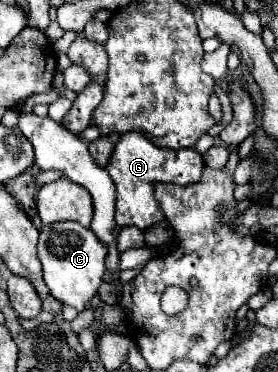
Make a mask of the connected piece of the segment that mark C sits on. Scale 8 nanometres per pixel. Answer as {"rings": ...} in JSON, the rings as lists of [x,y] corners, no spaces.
{"rings":[[[57,222],[55,226],[41,228],[37,254],[43,264],[43,278],[49,286],[49,292],[61,304],[73,306],[79,312],[85,310],[85,302],[95,296],[103,282],[107,256],[105,244],[101,244],[89,228],[79,226],[79,222]]]}

